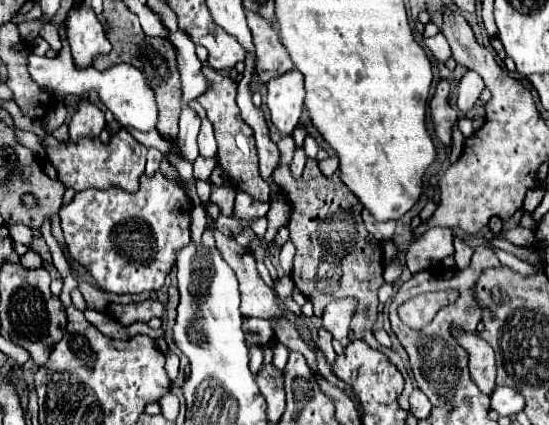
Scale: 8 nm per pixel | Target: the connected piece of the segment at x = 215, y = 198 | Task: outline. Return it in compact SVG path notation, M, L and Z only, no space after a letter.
M212 186L210 200L220 208L224 216L232 216L234 196L236 196L236 190L232 190L232 186Z

